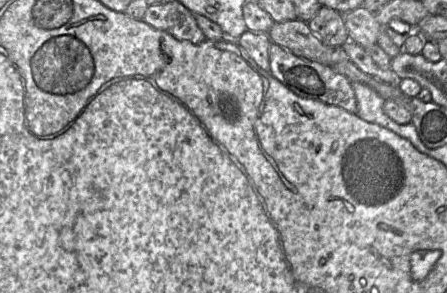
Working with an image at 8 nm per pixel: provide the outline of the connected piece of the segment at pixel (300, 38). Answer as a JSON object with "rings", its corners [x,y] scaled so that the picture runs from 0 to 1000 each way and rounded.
{"rings":[[[671,65],[613,75],[600,106],[600,126],[662,191],[745,225],[765,205],[783,205],[765,157],[740,157],[723,143],[691,96],[687,75]]]}

